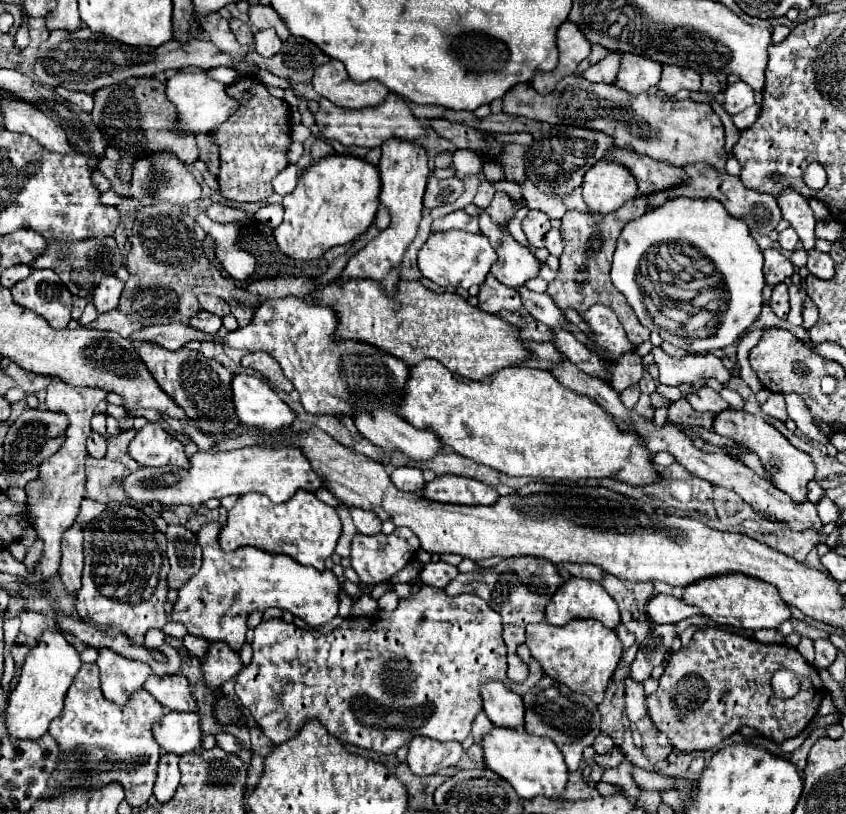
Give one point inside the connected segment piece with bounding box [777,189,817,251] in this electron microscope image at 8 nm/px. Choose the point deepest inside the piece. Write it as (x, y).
(795, 209)

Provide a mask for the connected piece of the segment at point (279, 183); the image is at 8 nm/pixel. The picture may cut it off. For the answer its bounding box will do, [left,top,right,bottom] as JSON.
[273,163,299,195]

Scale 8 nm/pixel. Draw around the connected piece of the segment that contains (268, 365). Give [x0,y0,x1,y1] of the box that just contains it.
[241,353,293,393]

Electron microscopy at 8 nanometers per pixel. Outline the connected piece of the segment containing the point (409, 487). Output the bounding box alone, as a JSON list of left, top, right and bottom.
[391,467,425,491]

